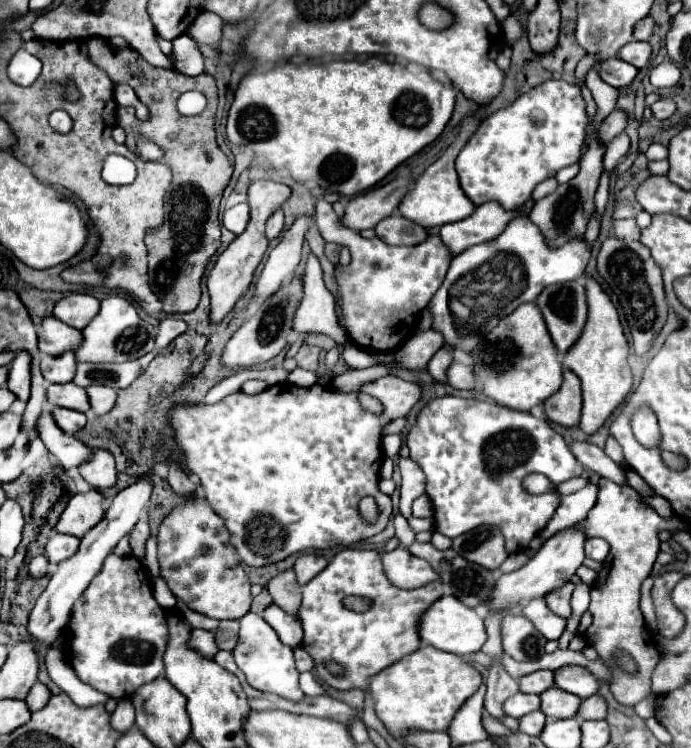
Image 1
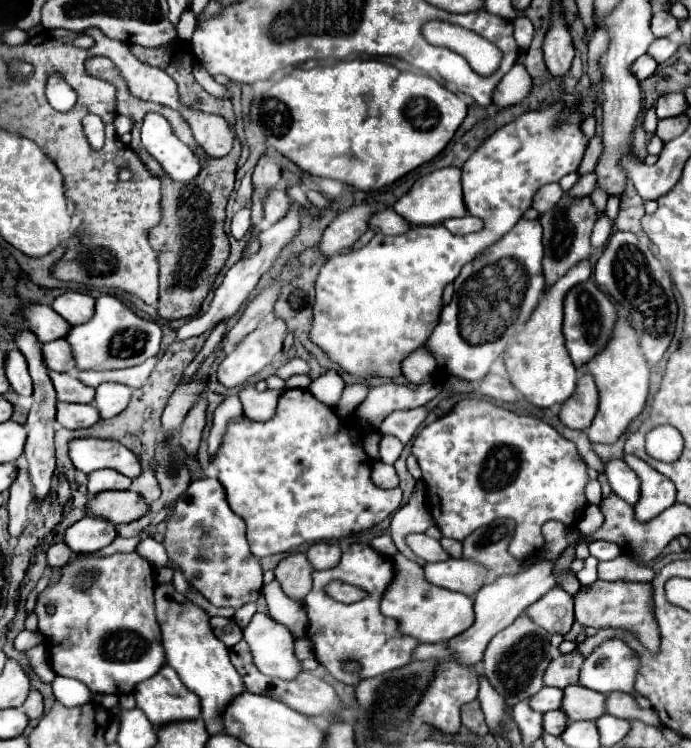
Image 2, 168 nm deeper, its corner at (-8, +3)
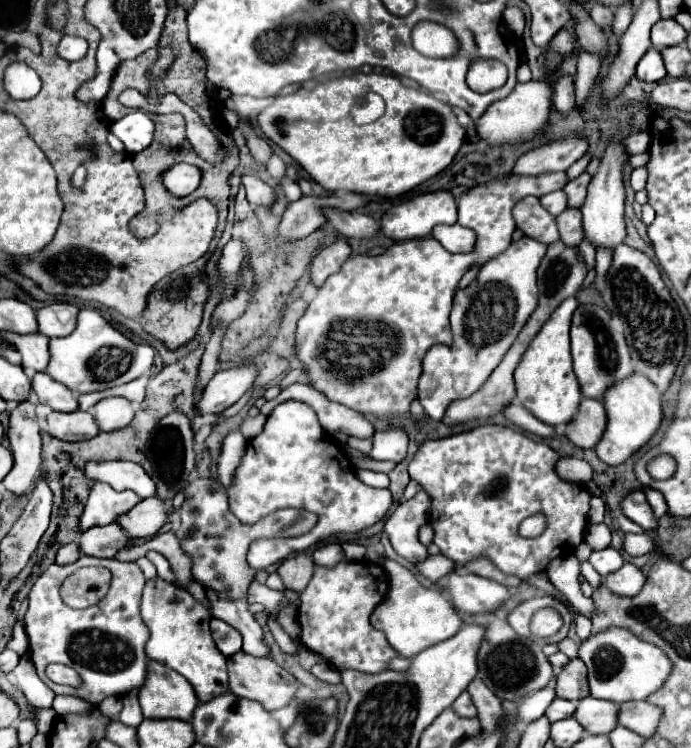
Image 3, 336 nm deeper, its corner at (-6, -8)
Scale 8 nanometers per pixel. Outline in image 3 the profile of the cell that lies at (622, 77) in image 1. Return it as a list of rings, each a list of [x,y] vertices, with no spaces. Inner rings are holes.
[[[652,47],[638,63],[636,77],[642,81],[660,81],[666,77],[666,67],[662,61],[662,55],[656,47]]]

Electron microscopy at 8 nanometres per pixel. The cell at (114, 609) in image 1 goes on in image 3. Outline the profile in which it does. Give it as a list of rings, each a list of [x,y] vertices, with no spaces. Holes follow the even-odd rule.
[[[82,555],[72,565],[50,565],[34,583],[28,595],[28,611],[24,617],[26,635],[30,631],[30,659],[36,667],[38,677],[56,695],[76,695],[92,705],[98,705],[108,695],[124,695],[134,687],[140,687],[146,679],[148,657],[144,645],[148,639],[148,627],[142,623],[138,603],[142,597],[142,587],[146,579],[136,563],[122,563],[116,559],[98,559]],[[102,565],[112,571],[112,585],[108,595],[88,609],[72,609],[60,599],[62,581],[80,567]],[[50,663],[64,663],[74,667],[82,675],[82,687],[68,689],[64,685],[52,683],[44,669]]]

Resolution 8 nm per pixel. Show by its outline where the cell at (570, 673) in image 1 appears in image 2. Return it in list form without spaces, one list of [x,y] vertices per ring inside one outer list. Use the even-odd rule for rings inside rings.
[[[608,640],[600,644],[580,666],[580,684],[584,688],[608,694],[628,692],[642,708],[652,708],[650,701],[634,690],[636,656],[622,640]]]

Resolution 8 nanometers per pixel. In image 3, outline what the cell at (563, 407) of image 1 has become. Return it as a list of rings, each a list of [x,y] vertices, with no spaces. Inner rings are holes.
[[[584,399],[576,417],[566,425],[566,437],[582,449],[594,449],[606,431],[606,409],[596,399]]]

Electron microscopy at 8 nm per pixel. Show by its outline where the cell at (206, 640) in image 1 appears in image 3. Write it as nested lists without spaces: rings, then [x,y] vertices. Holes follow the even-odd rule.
[[[210,619],[210,629],[212,629],[212,637],[216,641],[216,647],[226,657],[230,657],[242,649],[242,635],[232,625],[224,623],[222,619]]]

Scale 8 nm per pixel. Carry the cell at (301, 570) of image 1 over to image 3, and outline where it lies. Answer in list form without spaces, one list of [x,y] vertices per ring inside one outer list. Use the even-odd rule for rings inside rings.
[[[326,543],[326,545],[316,547],[312,557],[314,557],[316,565],[334,567],[336,563],[340,563],[344,559],[344,551],[342,551],[342,547],[338,543]]]

